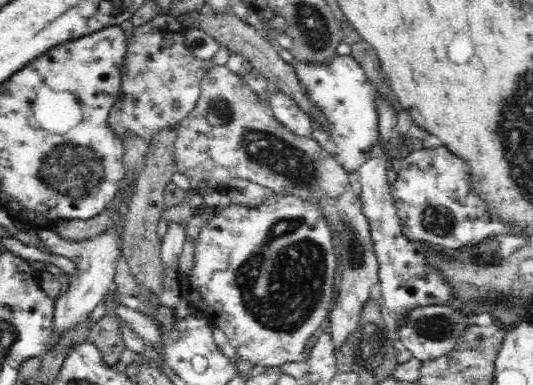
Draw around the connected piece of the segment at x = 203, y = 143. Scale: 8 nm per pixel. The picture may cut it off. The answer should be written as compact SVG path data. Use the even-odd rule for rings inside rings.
M218 63L210 67L201 79L200 97L195 109L177 125L174 164L176 170L188 178L190 188L195 192L207 187L218 189L236 179L235 177L240 177L274 193L291 194L321 206L321 213L332 228L332 233L339 235L340 246L337 254L339 264L343 267L338 299L330 310L330 317L325 326L331 334L335 352L354 337L363 305L369 302L371 287L379 283L379 263L373 248L369 220L363 214L361 197L353 191L348 172L331 154L327 154L314 138L293 134L275 118L269 103L261 101L239 73L231 72L225 64Z

